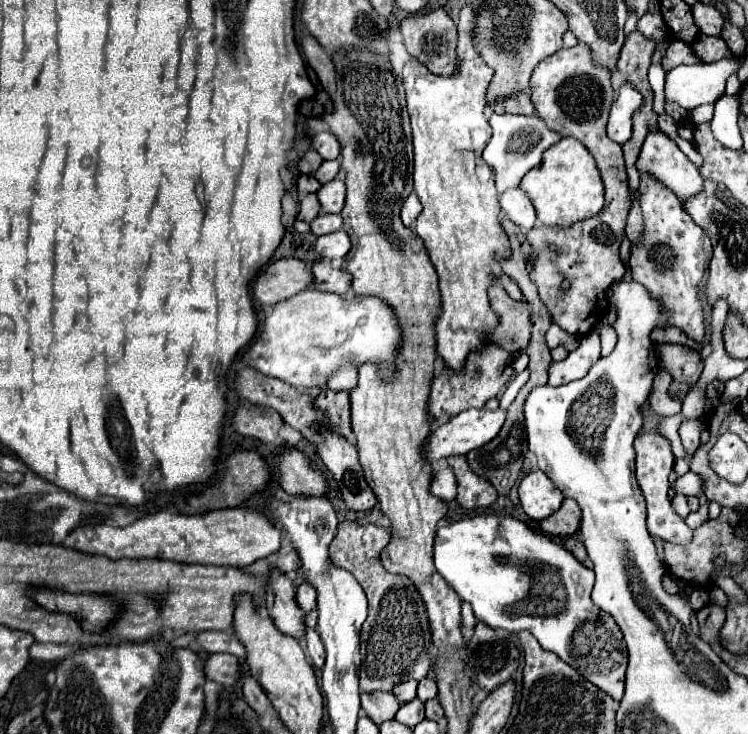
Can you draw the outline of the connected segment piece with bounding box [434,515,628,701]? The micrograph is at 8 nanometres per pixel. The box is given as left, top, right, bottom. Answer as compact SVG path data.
M476 515L460 519L450 527L438 527L434 557L438 573L460 595L462 601L468 601L474 607L478 619L482 619L492 629L506 629L512 633L528 629L544 649L554 651L560 659L592 681L598 689L604 689L616 701L622 699L624 675L628 667L624 635L614 617L608 613L602 615L602 611L592 603L592 571L586 569L564 545L558 545L552 539L536 533L516 517Z

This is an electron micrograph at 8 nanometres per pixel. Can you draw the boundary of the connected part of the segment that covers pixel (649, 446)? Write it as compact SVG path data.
M640 433L634 441L634 449L636 449L636 479L638 485L646 497L648 503L648 531L650 535L658 535L668 543L676 543L676 545L688 545L690 543L690 529L684 523L682 517L678 517L668 501L668 475L674 467L674 455L672 455L672 447L668 443L668 439L664 439L662 435L654 435L654 433Z

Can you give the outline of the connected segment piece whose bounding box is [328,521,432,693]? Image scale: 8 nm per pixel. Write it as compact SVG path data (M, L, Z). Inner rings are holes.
M342 521L338 525L336 537L330 543L330 561L346 571L350 571L368 597L368 619L360 633L362 669L360 669L360 691L390 691L400 681L426 677L432 665L430 645L432 633L428 627L428 617L424 603L416 593L416 587L408 577L392 575L380 565L380 549L390 541L390 529L376 527L372 523L360 525L356 521Z

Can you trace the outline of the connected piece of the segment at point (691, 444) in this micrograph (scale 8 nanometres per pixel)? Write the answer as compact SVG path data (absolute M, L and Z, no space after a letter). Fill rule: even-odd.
M684 419L684 421L680 423L678 433L680 433L682 445L686 447L686 451L688 451L690 455L698 449L698 445L700 445L700 433L702 433L704 429L706 429L706 425L704 425L702 419Z

